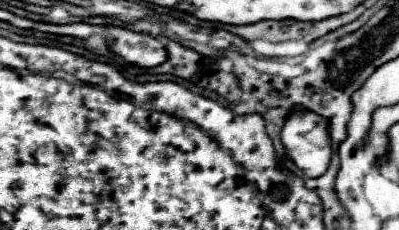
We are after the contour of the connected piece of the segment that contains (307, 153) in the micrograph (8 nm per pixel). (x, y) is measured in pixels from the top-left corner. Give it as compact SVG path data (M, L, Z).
M295 109L291 111L291 115L287 115L283 131L281 131L281 141L289 157L309 177L323 175L331 161L331 141L329 139L323 145L315 145L305 137L305 133L309 133L319 121L321 117L315 115L315 111Z

